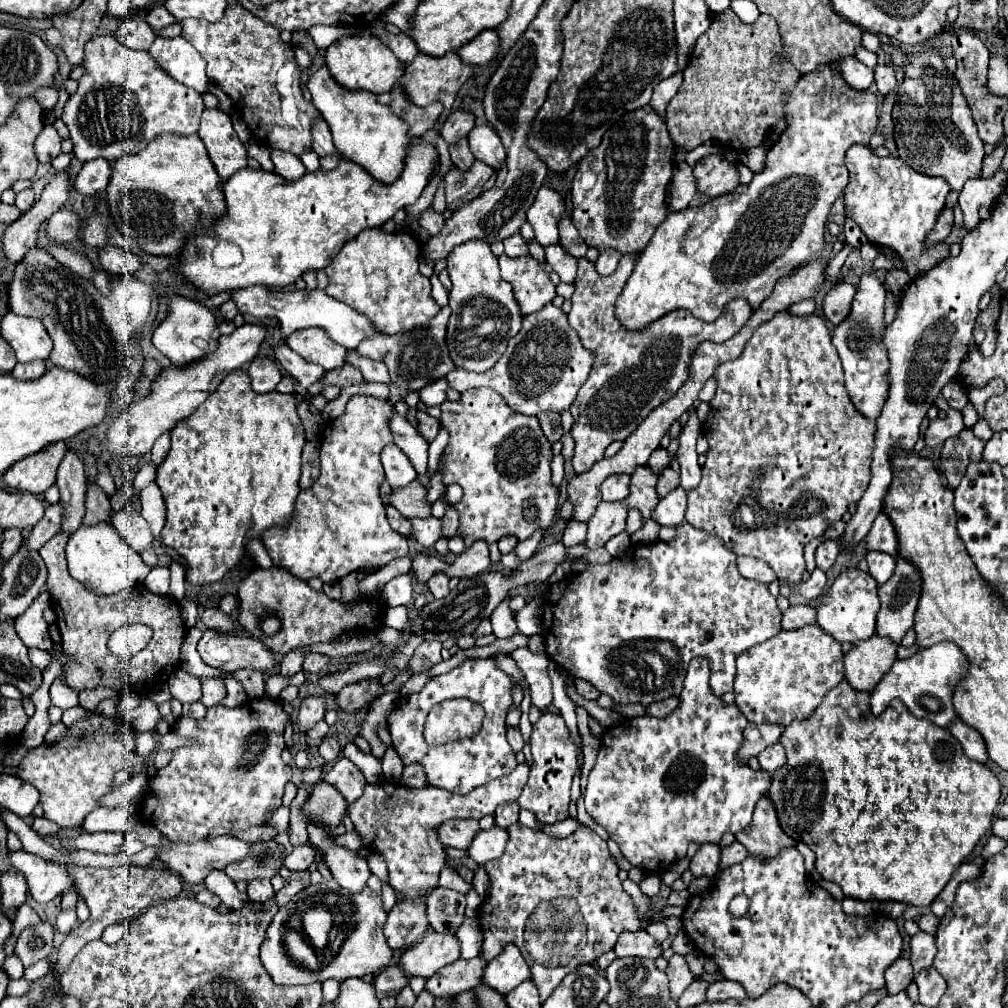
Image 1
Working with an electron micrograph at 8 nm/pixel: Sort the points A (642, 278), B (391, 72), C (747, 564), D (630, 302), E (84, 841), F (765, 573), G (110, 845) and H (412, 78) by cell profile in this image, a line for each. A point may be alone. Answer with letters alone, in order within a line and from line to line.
A D
B
C F
E G
H

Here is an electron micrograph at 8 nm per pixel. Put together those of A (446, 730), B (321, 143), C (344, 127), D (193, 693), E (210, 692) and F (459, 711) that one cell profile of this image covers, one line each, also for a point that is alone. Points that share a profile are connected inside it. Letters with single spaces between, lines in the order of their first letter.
A F
B
C
D
E

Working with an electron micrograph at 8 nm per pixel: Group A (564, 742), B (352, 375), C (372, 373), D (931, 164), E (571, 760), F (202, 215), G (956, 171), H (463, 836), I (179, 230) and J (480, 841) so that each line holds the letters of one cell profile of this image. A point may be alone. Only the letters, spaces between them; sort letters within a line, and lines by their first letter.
A E
B
C
D G
F I
H
J

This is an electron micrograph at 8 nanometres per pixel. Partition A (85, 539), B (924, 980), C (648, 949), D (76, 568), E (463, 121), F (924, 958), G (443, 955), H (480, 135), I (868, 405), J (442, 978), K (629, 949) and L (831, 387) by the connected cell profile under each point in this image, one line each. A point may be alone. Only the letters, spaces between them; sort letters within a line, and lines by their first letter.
A D
B
C K
E
F
G
H
I
J
L

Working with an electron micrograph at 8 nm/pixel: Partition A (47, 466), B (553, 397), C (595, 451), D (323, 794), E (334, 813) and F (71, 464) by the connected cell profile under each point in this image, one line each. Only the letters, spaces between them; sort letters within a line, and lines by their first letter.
A
B
C
D E
F

